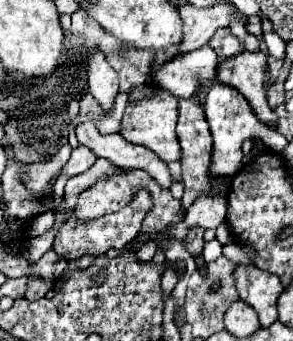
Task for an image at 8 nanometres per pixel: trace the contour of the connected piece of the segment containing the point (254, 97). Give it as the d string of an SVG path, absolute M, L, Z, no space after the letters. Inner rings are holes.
M241 53L241 57L233 57L231 61L223 61L217 69L217 81L237 89L247 97L251 109L257 119L269 127L277 125L277 115L267 105L265 91L265 71L267 71L267 55L265 53Z

